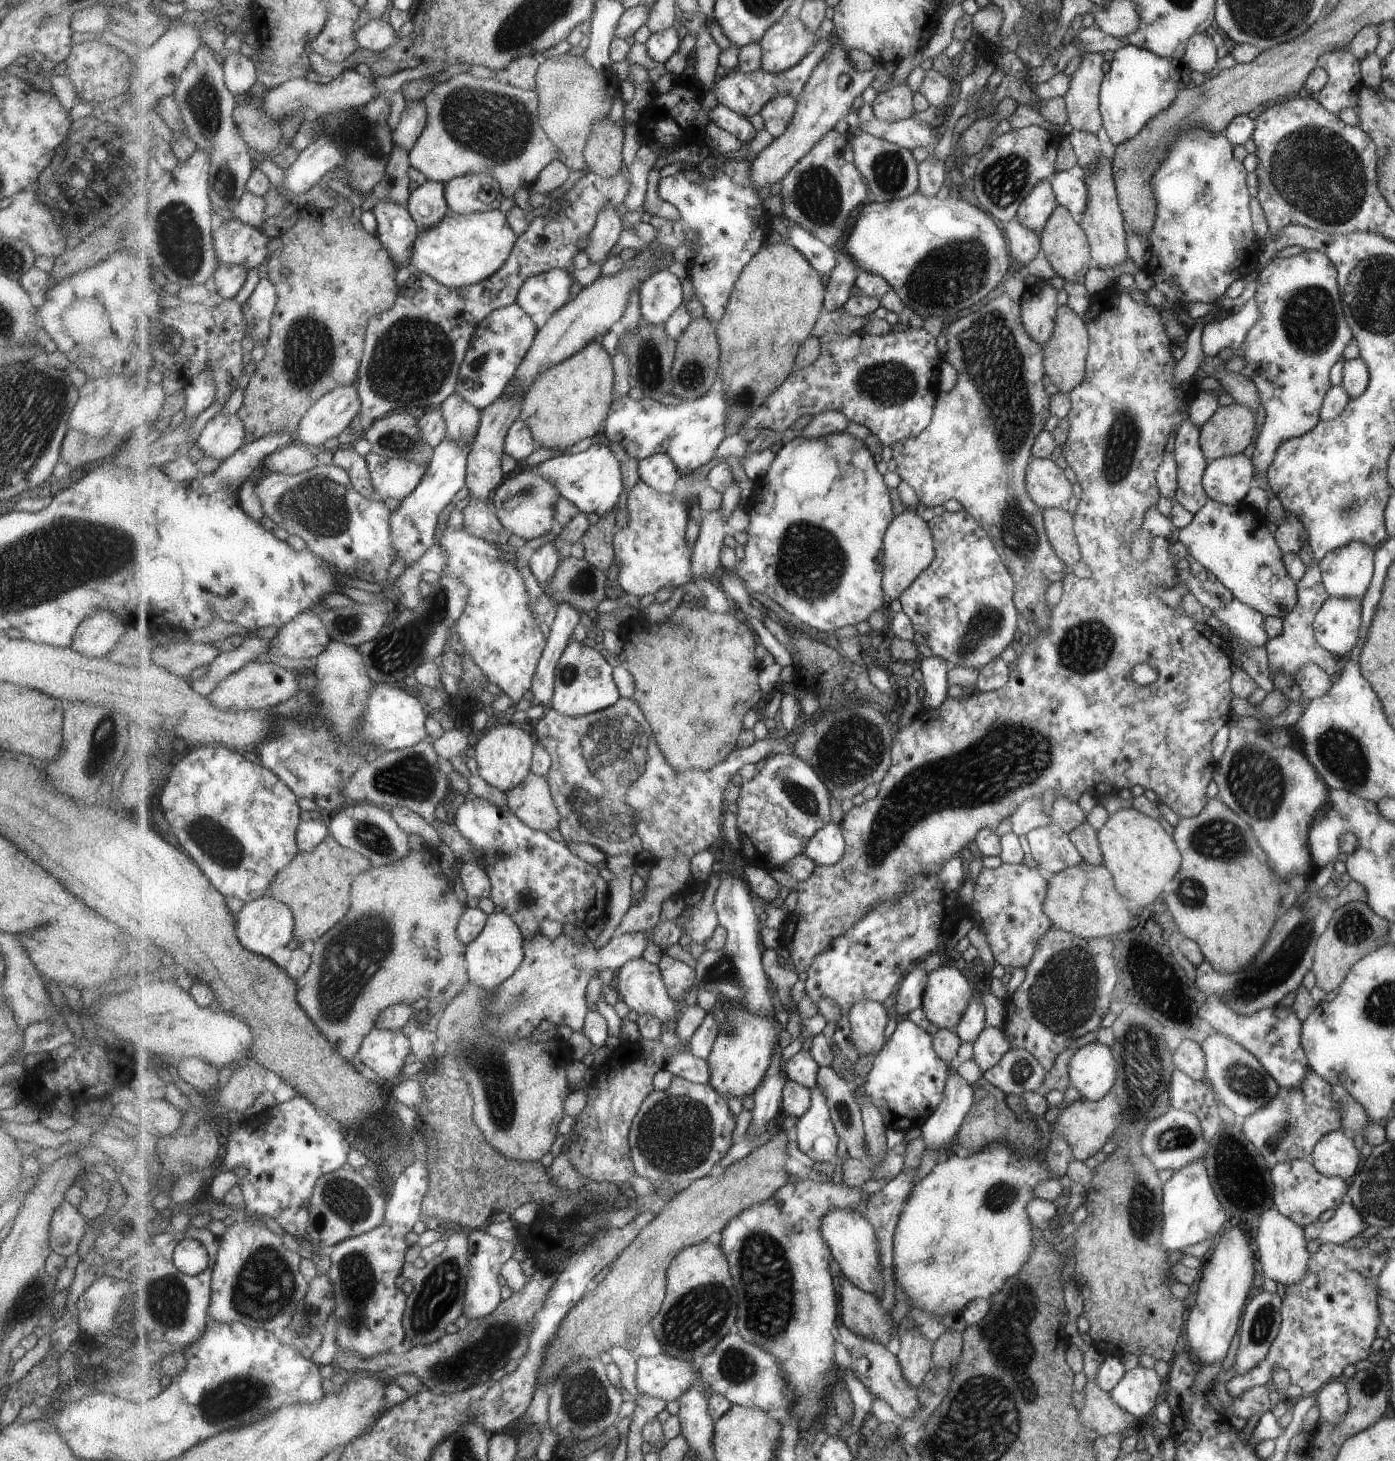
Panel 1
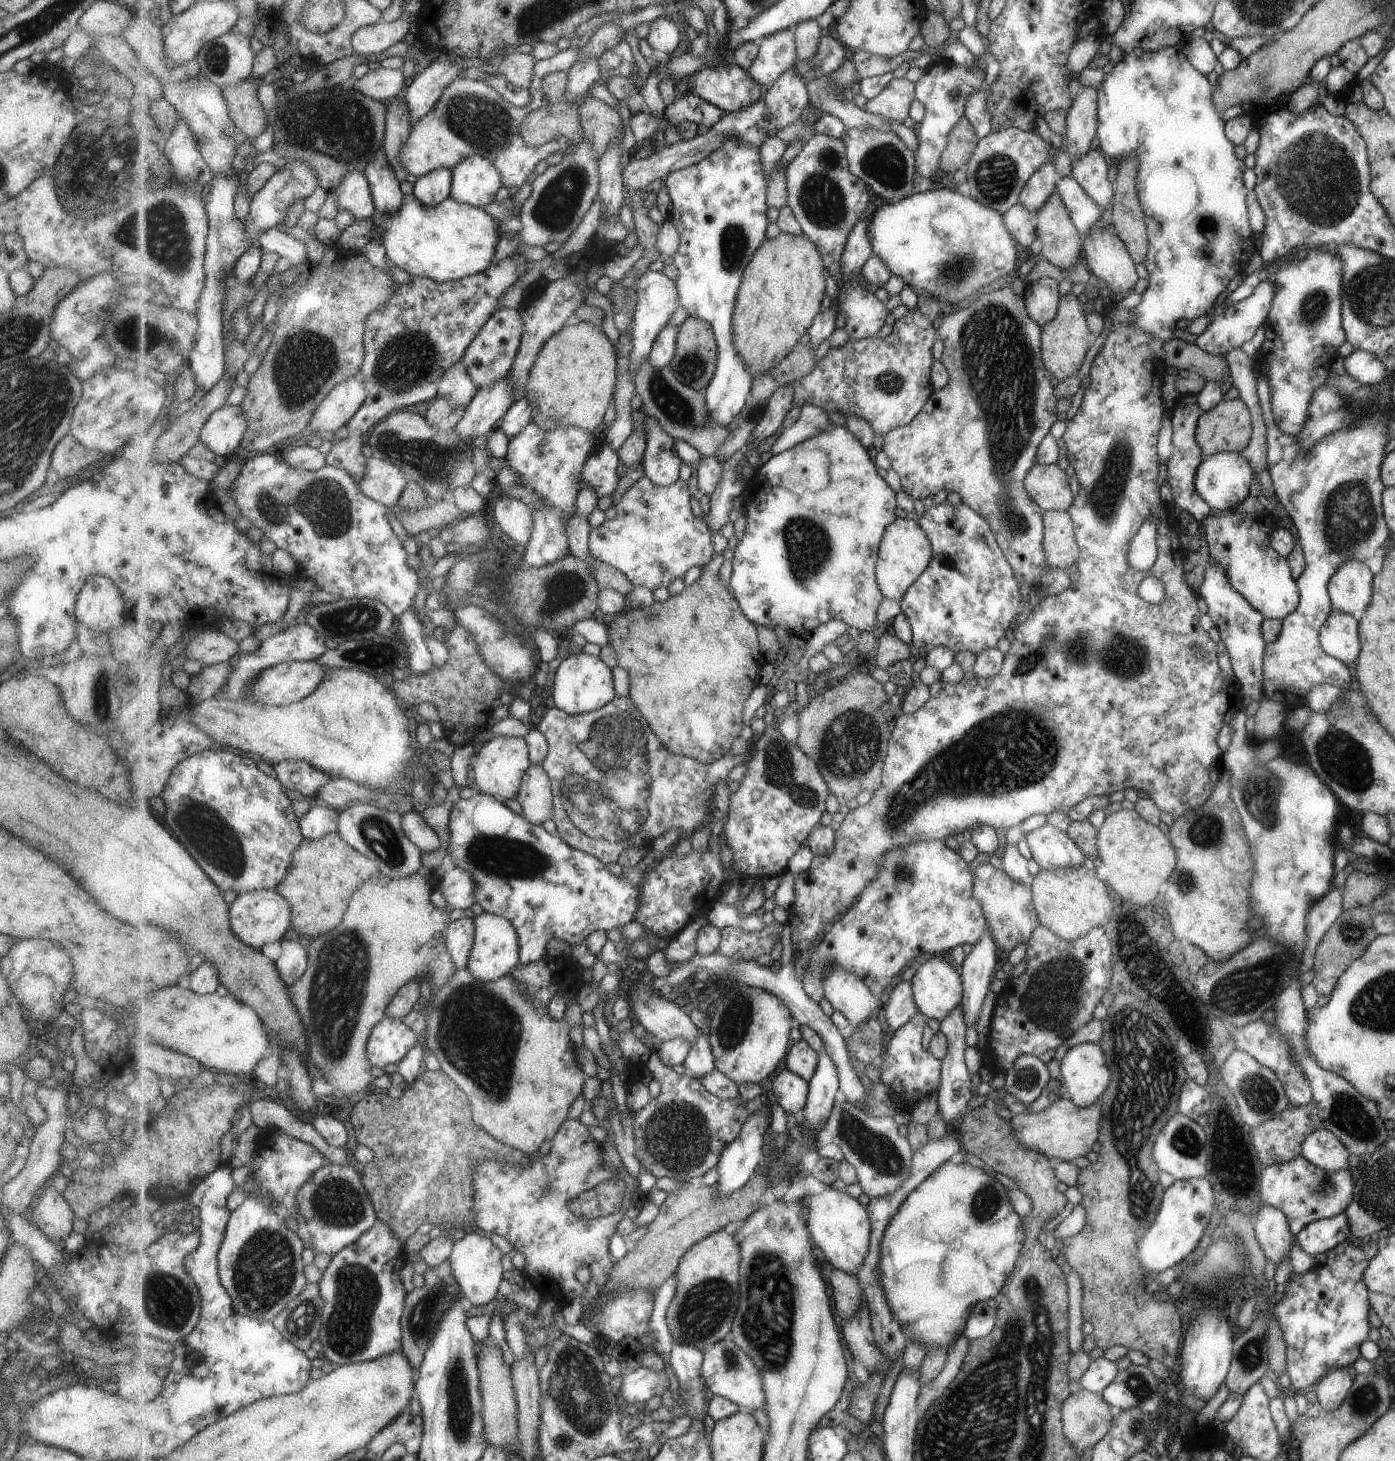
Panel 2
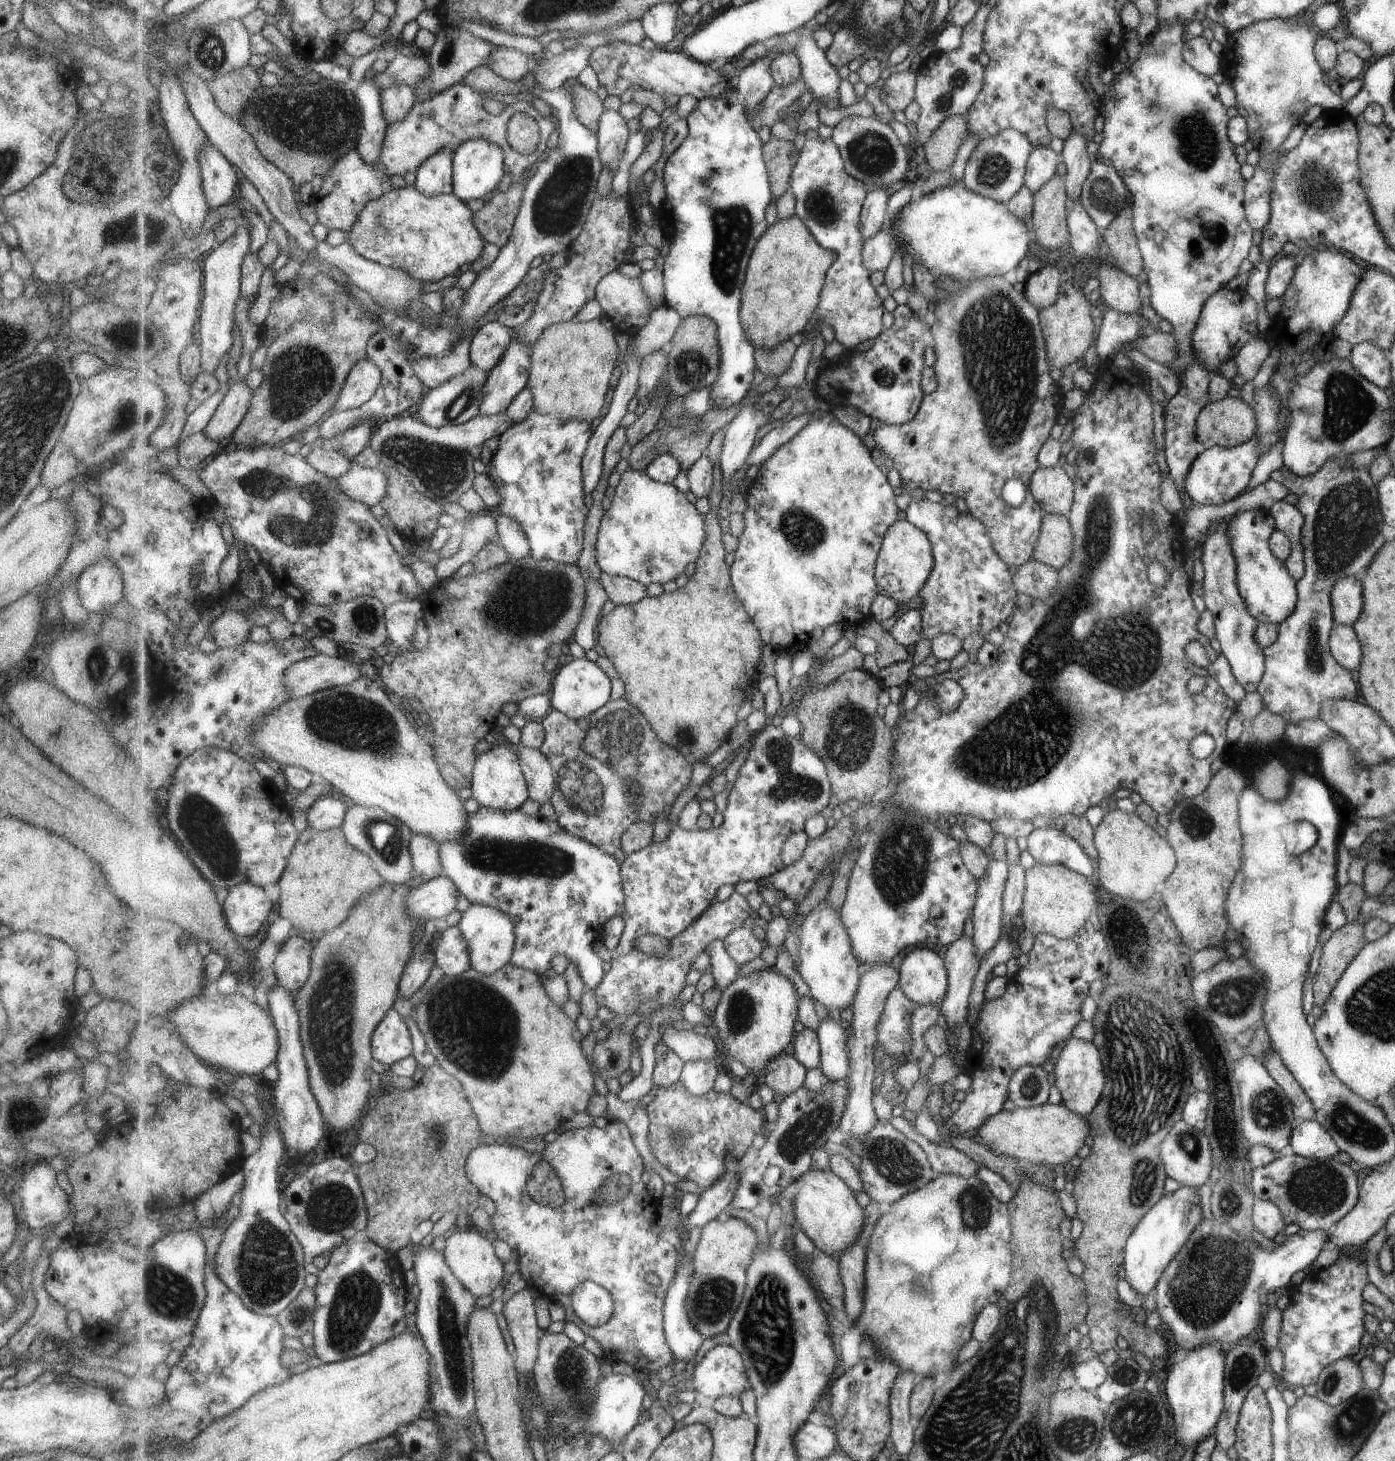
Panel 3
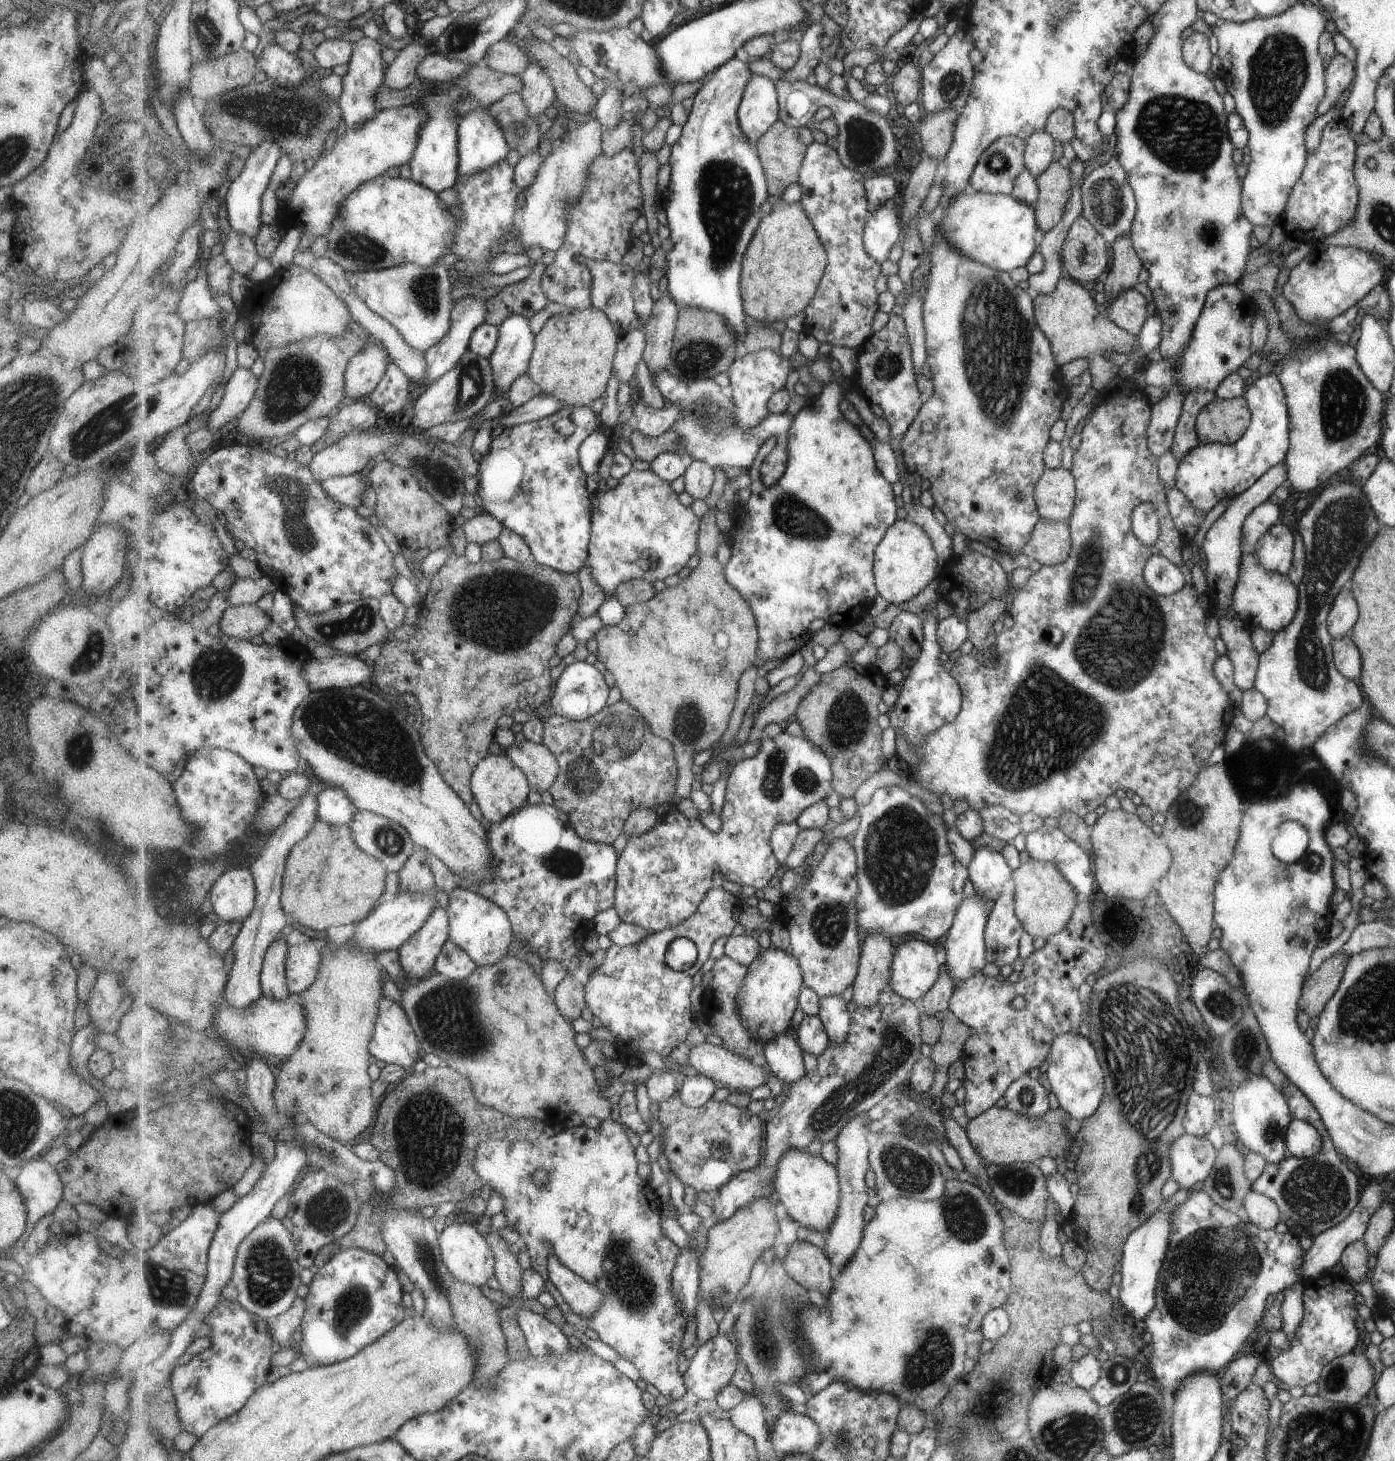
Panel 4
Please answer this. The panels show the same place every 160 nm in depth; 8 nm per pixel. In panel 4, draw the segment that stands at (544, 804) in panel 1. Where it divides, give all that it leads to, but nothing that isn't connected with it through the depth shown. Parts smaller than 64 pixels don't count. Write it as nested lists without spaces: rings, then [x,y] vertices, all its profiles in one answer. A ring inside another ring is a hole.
[[[515,741],[509,747],[509,757],[528,776],[533,792],[549,791],[560,774],[557,755],[544,742]]]

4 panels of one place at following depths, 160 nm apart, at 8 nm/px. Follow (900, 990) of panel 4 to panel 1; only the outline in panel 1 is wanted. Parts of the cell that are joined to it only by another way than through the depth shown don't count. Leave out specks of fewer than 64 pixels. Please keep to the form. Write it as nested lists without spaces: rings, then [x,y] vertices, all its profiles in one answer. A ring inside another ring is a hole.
[[[944,964],[929,975],[921,1007],[932,1024],[951,1029],[963,1018],[972,995],[973,986],[964,972]]]

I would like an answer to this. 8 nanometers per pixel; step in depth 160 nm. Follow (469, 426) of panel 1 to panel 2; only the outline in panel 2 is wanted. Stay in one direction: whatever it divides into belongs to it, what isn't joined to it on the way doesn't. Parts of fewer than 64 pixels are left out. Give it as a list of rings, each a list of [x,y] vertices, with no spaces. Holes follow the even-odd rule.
[[[461,363],[453,365],[441,379],[440,396],[448,400],[453,407],[467,410],[477,393],[476,384]]]

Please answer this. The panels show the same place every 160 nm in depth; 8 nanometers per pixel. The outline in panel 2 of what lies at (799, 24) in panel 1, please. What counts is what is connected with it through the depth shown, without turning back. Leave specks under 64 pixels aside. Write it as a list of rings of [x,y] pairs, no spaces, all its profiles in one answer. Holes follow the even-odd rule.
[[[795,27],[787,28],[783,32],[777,32],[773,36],[760,41],[760,55],[747,68],[751,80],[761,84],[765,92],[771,89],[777,78],[793,64],[798,64],[797,44],[795,44]]]

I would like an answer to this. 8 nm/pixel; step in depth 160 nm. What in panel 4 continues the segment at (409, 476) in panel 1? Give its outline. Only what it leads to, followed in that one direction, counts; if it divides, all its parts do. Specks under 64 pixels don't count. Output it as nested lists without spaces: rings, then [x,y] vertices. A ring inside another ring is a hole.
[[[367,468],[347,476],[325,479],[321,484],[333,500],[353,508],[363,504],[367,488],[372,487],[370,470]]]

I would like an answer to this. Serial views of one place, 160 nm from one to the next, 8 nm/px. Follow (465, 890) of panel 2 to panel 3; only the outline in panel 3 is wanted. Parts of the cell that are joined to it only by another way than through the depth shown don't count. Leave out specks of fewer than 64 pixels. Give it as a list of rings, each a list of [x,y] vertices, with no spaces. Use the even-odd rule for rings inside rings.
[[[446,874],[412,888],[404,899],[410,921],[424,926],[427,920],[444,919],[457,908],[460,893],[457,884]]]

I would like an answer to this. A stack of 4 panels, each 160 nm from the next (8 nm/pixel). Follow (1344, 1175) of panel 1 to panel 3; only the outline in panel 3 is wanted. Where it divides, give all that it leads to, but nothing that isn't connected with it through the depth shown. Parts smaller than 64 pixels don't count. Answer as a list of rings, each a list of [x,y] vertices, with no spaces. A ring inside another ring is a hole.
[[[1312,1118],[1301,1122],[1288,1138],[1287,1152],[1306,1159],[1336,1158],[1338,1151],[1331,1134]]]

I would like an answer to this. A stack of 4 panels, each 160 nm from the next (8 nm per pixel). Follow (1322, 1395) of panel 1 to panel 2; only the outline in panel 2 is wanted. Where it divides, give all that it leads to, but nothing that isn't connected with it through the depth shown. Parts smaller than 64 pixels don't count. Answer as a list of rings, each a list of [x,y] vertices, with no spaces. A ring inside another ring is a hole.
[[[1333,1368],[1328,1376],[1318,1380],[1313,1394],[1321,1409],[1326,1412],[1336,1410],[1349,1392],[1355,1373],[1347,1368]]]

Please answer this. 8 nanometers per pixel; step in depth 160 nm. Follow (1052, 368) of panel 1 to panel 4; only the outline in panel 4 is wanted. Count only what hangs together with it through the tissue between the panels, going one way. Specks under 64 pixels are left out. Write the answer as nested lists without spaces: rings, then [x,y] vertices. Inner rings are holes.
[[[1060,278],[1056,290],[1051,295],[1034,297],[1033,308],[1036,313],[1037,326],[1051,344],[1055,362],[1063,366],[1075,358],[1093,360],[1108,353],[1127,353],[1137,345],[1137,336],[1121,330],[1107,317],[1097,312],[1091,296],[1071,278]]]

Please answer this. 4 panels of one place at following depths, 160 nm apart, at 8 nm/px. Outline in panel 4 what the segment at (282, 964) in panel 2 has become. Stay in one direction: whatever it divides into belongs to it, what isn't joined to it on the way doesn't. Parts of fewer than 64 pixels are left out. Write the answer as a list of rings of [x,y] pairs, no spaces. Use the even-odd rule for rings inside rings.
[[[308,939],[307,942],[300,945],[291,945],[289,947],[286,958],[286,975],[288,976],[288,985],[290,991],[299,996],[303,991],[306,991],[311,984],[315,982],[319,969],[321,968],[322,952],[318,942],[313,939]]]

